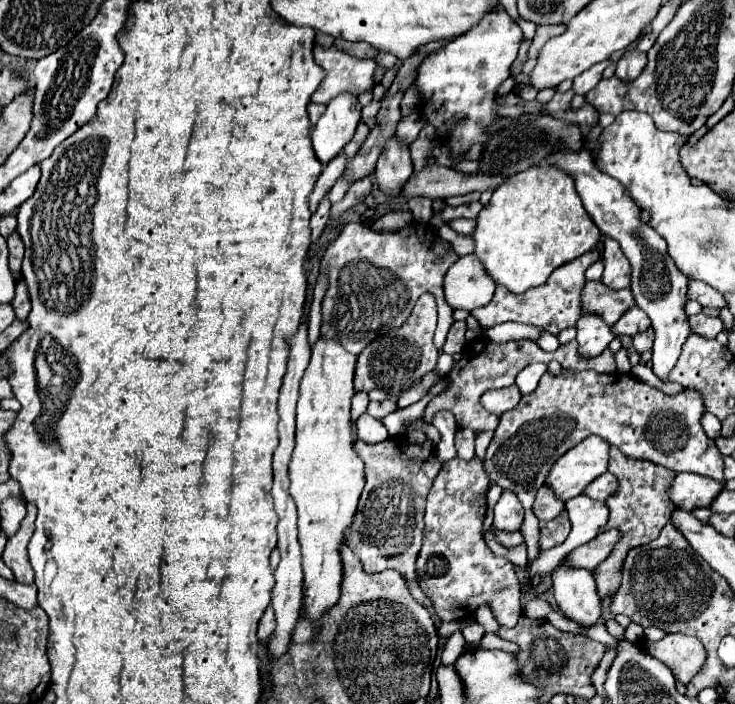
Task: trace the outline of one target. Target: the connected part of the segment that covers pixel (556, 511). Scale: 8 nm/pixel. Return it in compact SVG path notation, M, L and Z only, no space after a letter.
M544 485L544 487L540 487L538 493L536 493L536 501L534 501L532 511L534 511L534 515L536 515L538 519L550 521L550 519L558 517L558 515L564 511L564 507L566 507L566 503L564 503L562 499L558 499L556 493L554 493L548 485Z

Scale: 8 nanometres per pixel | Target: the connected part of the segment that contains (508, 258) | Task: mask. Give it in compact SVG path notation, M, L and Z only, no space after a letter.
M542 163L508 177L492 193L490 203L478 213L476 227L470 237L474 239L474 255L480 259L492 281L496 285L504 285L510 293L526 293L528 289L546 283L556 267L594 249L600 241L600 231L582 207L572 177L548 163Z

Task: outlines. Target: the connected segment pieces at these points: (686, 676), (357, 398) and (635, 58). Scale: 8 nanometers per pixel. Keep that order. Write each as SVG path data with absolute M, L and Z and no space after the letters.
M680 633L666 635L660 641L642 639L642 649L652 657L664 661L672 669L676 681L682 685L688 685L688 681L696 675L706 659L702 643L696 637L686 637Z
M356 393L356 395L352 397L352 421L356 421L360 415L366 413L368 403L370 403L370 399L368 399L366 393Z
M628 49L622 59L616 65L616 77L620 81L634 81L640 77L640 73L646 67L646 53L640 53L636 49Z

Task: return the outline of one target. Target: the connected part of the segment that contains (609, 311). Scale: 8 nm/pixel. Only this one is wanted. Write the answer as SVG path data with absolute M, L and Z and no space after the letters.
M588 281L582 289L582 313L600 313L608 325L614 325L634 305L636 301L632 289L612 291L600 281Z

